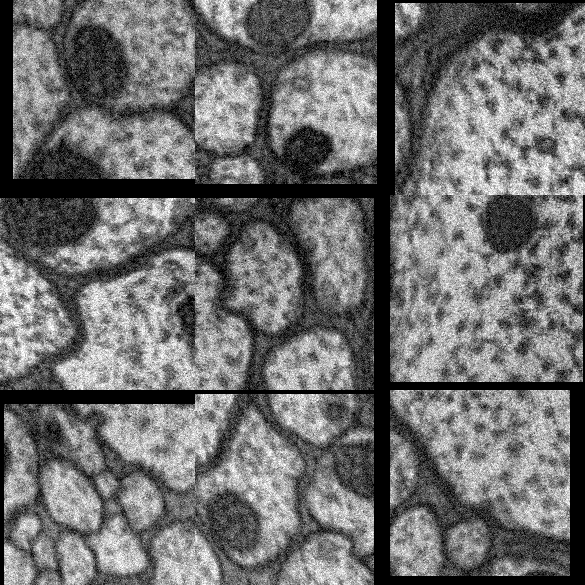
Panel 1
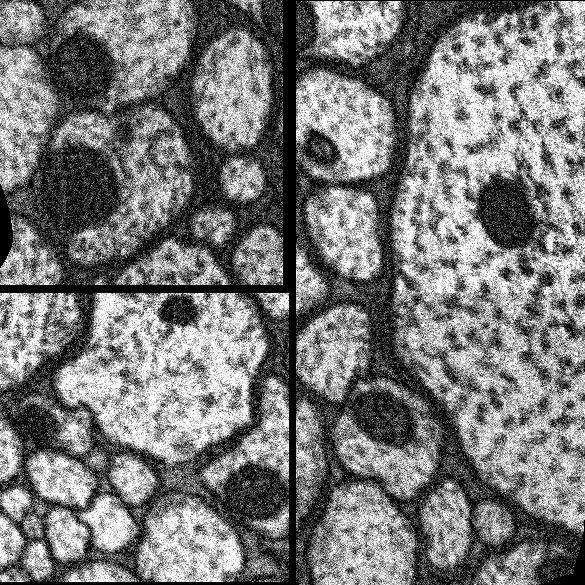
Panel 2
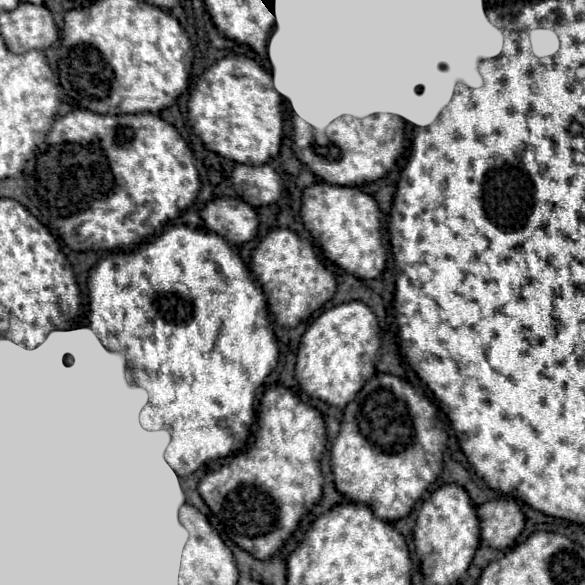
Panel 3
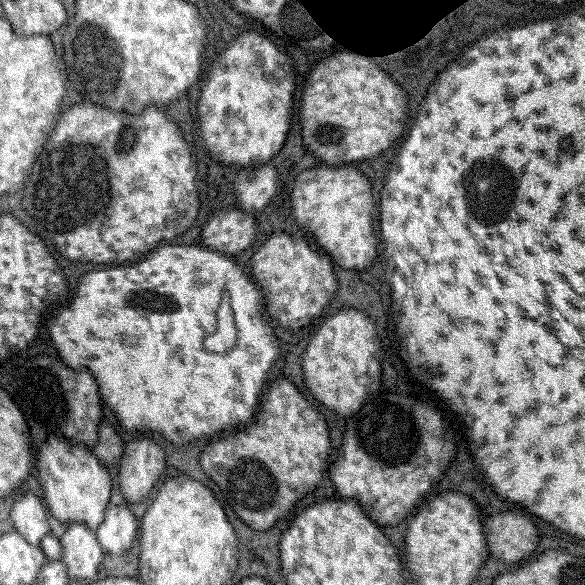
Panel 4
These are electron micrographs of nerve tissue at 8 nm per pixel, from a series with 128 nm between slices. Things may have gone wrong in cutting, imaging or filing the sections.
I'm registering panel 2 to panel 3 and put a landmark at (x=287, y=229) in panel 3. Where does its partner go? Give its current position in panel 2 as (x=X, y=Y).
(x=269, y=225)

